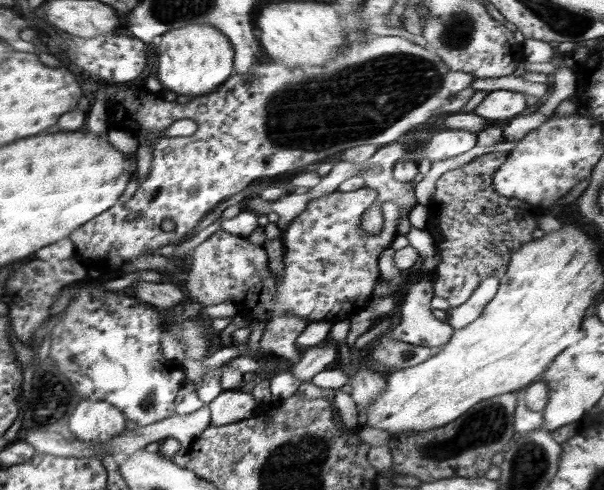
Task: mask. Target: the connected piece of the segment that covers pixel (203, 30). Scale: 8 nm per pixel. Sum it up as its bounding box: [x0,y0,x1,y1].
[158,23,234,98]

